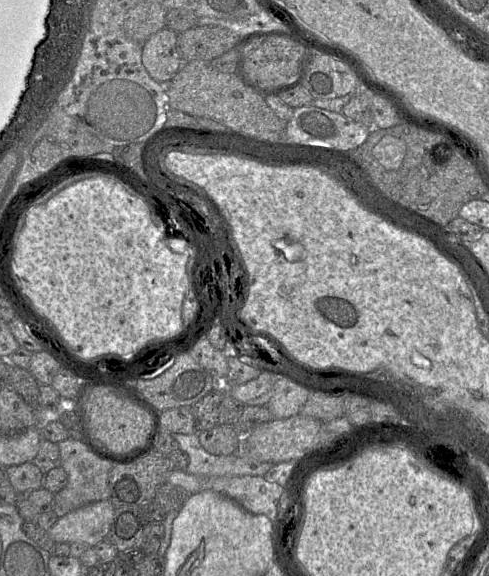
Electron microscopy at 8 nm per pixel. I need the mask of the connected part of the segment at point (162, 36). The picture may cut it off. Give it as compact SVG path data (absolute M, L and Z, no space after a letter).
M165 27L149 37L142 45L142 62L154 80L164 84L169 83L183 65L178 50L178 33Z

